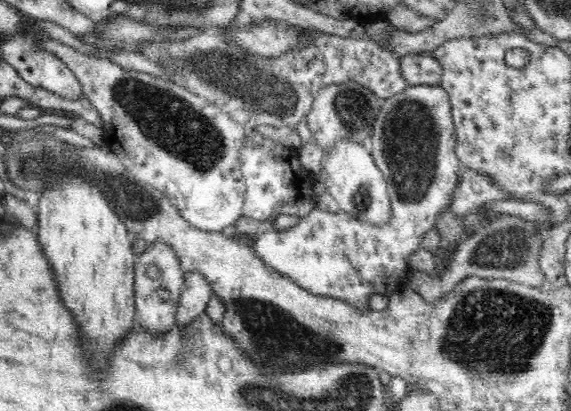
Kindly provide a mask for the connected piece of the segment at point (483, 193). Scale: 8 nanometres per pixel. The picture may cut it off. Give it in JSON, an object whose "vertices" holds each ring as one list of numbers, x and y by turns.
{"vertices":[[461,166,459,182,451,194,450,209,462,221,469,212,482,208,492,201,514,198,510,192,501,190,488,176]]}

